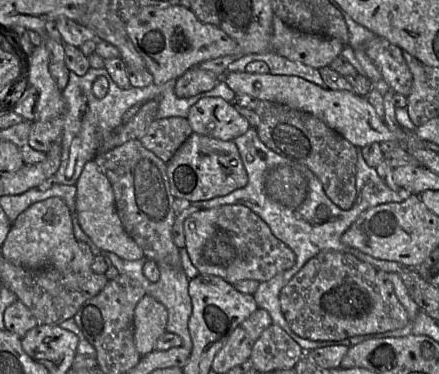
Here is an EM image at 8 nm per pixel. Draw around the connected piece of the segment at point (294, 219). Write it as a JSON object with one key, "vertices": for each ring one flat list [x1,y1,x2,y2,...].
{"vertices":[[249,128,243,135,235,138,236,144,241,160,248,175,248,183,245,187,237,189,228,195,215,197,210,200,191,202,191,205,176,215,175,220,185,221,190,215,200,210,207,210,222,205,244,205,256,213,270,228,276,238,285,243,293,250,296,256,294,266,274,276,272,279,260,282,256,292,253,294,255,302,259,308,265,309,271,316,274,324,280,326,304,351,310,351,317,348,345,345,350,345,350,339,343,339,337,341,312,341,303,339,296,335,288,326,279,303,279,295,282,288,289,282,289,280,304,266,304,264,317,255,321,251,333,250,343,253,349,253,349,248,341,244,342,234,355,222,355,220,365,210,375,207,380,204,389,202,402,202,409,197,409,193,400,188,399,192,391,190,386,183,380,178,376,168,370,167,358,148,358,158,356,165,356,191,357,196,354,205,349,210,342,210,335,205,324,192,323,186,318,177,306,166,293,162,285,157,266,147,258,137,256,128]]}

